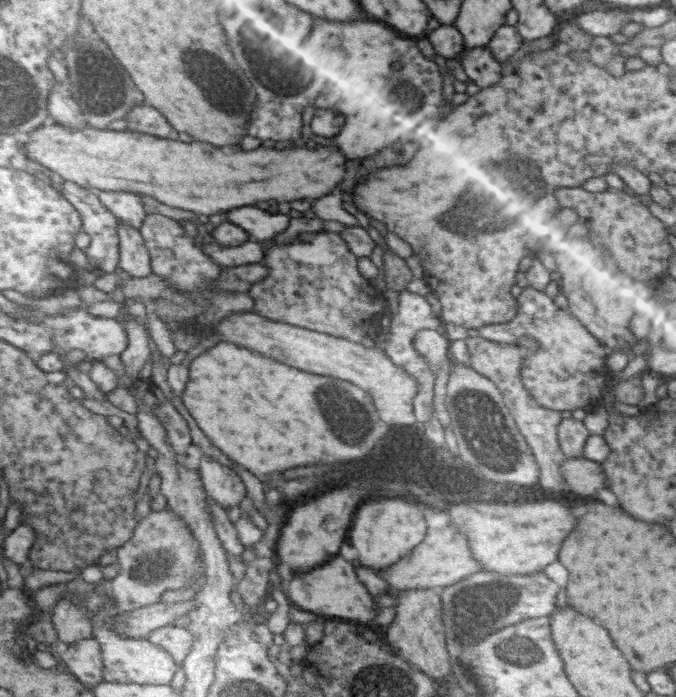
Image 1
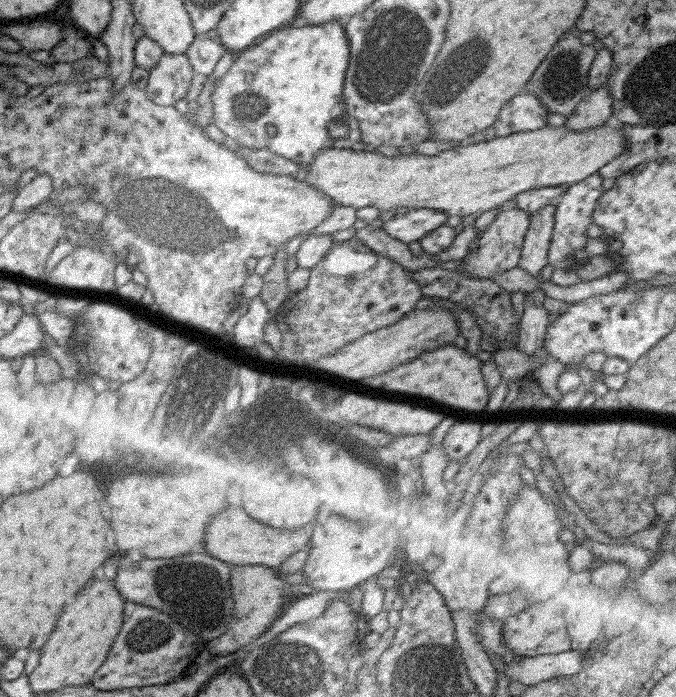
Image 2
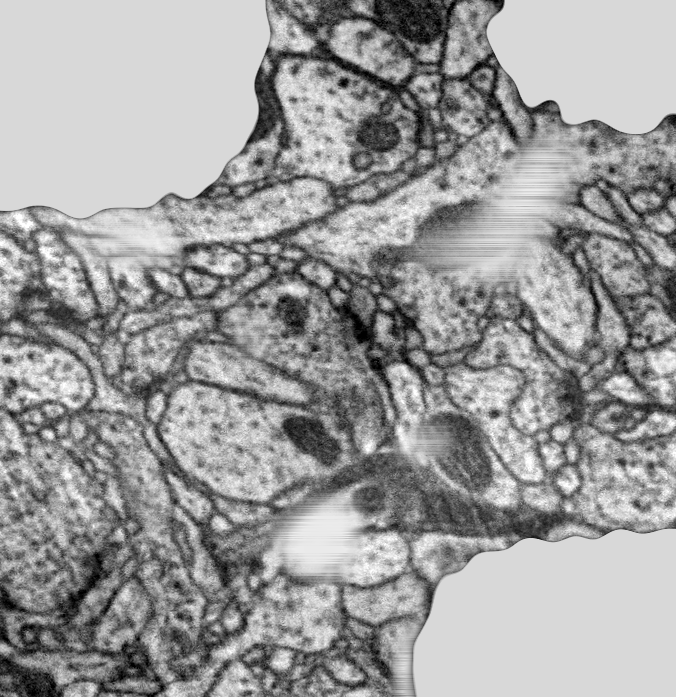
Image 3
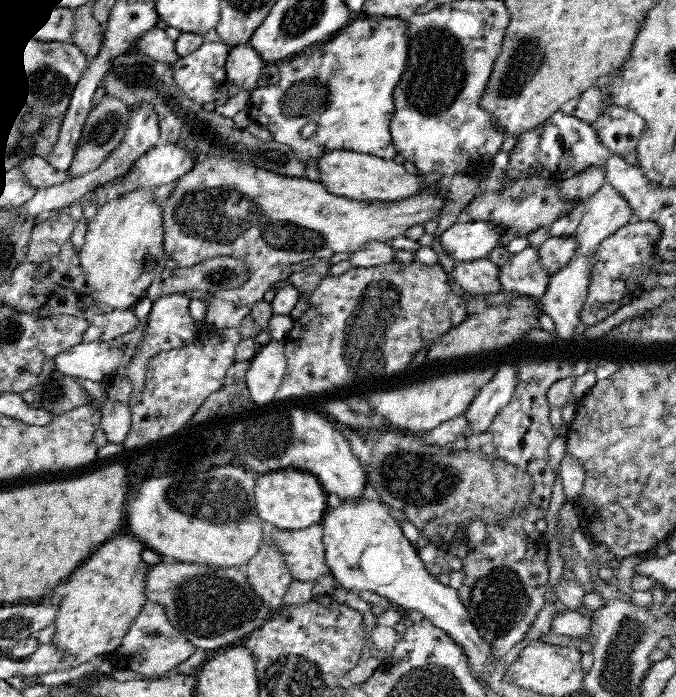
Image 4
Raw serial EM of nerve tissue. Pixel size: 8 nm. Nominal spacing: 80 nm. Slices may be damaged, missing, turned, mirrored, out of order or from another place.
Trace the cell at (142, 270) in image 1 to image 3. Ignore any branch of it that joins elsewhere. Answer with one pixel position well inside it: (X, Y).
(97, 268)

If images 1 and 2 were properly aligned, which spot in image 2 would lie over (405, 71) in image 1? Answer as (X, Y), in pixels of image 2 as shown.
(247, 82)

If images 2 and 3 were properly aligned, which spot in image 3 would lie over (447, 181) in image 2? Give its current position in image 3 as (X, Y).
(189, 221)

